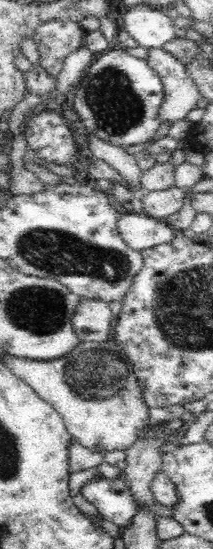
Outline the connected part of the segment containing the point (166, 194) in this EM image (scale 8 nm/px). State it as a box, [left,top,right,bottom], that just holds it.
[142,186,187,220]

